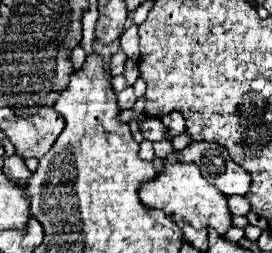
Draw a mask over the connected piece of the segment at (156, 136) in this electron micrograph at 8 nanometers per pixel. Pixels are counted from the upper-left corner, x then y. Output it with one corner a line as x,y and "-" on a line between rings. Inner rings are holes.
147,118
147,120
143,120
141,132
143,132
143,138
151,140
151,142
161,142
161,140
169,138
167,128
165,128
165,124
159,118

